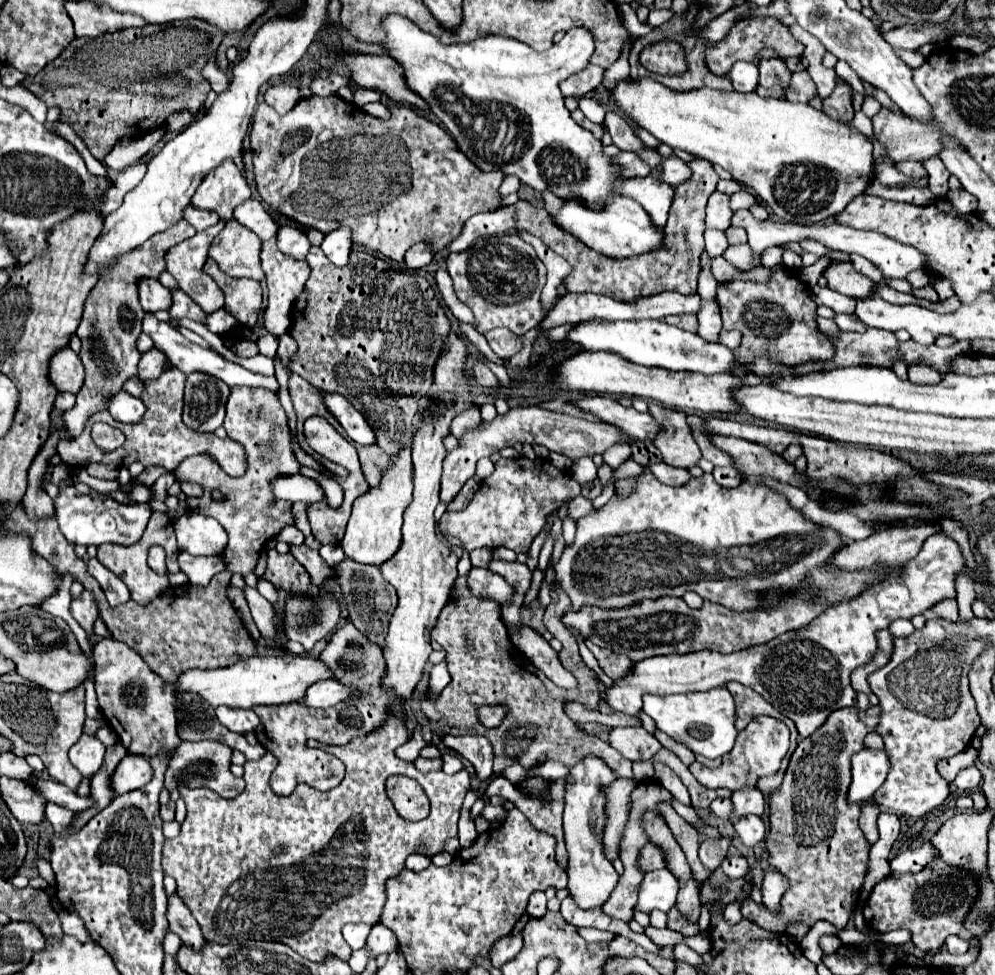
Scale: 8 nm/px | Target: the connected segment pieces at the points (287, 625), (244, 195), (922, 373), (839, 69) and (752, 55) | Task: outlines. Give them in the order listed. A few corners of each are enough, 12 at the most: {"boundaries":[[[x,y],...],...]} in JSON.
{"boundaries":[[[331,595],[289,599],[281,631],[307,651],[339,621]],[[221,163],[197,187],[191,205],[223,223],[251,199],[235,163]],[[909,365],[915,383],[937,383],[941,375],[931,365]],[[837,61],[837,77],[847,79],[857,93],[867,93],[845,61]],[[775,17],[737,21],[707,51],[707,67],[727,75],[761,49],[801,57],[805,45]]]}

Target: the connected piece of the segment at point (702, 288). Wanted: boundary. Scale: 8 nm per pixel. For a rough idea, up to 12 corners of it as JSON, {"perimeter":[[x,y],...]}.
{"perimeter":[[707,253],[701,259],[699,297],[715,301],[719,281],[711,273]]}

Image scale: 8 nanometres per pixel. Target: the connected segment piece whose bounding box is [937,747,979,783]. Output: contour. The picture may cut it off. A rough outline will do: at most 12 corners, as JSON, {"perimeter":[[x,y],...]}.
{"perimeter":[[975,747],[939,761],[937,771],[947,783],[953,783],[959,771],[975,765]]}

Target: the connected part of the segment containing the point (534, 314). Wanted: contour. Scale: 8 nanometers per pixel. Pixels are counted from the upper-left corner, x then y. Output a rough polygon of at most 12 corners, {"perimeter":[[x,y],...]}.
{"perimeter":[[519,235],[447,257],[479,333],[541,323],[547,269]]}

